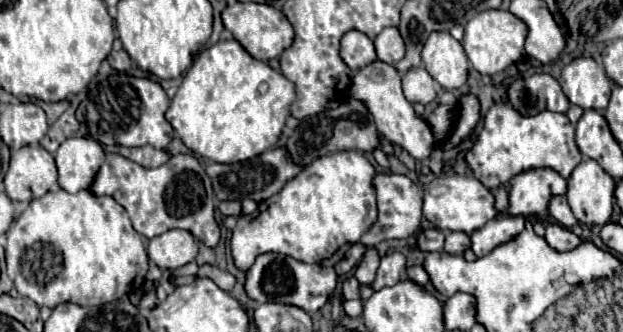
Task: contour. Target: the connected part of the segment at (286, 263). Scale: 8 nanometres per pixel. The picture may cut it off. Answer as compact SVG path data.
M263 254L255 260L251 270L247 272L245 290L249 298L265 304L265 302L277 302L277 304L289 304L297 306L305 312L317 312L321 310L337 286L337 272L333 268L325 268L321 264L305 264L297 262L285 254Z

